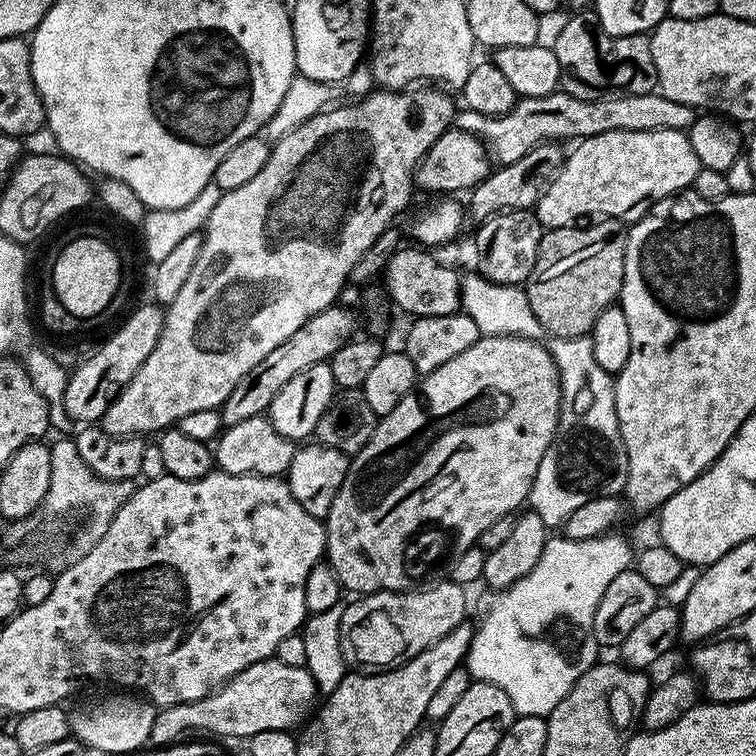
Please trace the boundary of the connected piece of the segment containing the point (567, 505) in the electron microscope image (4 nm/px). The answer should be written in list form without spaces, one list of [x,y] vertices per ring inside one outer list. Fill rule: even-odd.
[[[579,336],[573,340],[553,339],[550,344],[552,360],[560,372],[560,425],[556,428],[556,437],[546,450],[542,462],[538,466],[538,474],[532,483],[530,493],[530,508],[549,526],[563,525],[567,518],[578,506],[590,502],[595,496],[619,497],[626,486],[628,477],[628,459],[624,443],[620,437],[620,427],[616,417],[616,390],[613,377],[594,359],[592,342],[588,336]]]

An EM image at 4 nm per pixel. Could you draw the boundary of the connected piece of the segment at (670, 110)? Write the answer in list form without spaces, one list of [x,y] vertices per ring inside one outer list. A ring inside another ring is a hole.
[[[557,90],[542,98],[525,96],[517,99],[516,105],[501,116],[483,116],[477,112],[460,110],[454,117],[454,124],[466,134],[474,134],[479,138],[484,147],[488,149],[489,157],[497,165],[503,166],[518,162],[518,158],[522,158],[522,154],[530,154],[530,150],[534,150],[534,146],[549,142],[565,142],[564,140],[579,142],[588,136],[606,134],[614,130],[622,130],[623,132],[653,132],[654,130],[684,132],[692,127],[697,115],[697,109],[686,106],[682,102],[670,102],[670,98],[661,96],[659,91],[650,94],[634,94],[633,96],[609,96],[607,100],[579,100],[569,92]]]

